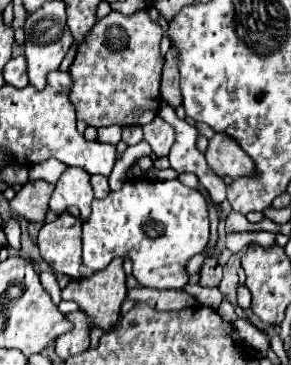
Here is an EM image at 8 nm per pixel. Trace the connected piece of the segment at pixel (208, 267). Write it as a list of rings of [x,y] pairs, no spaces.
[[[206,257],[202,269],[200,269],[200,285],[202,287],[216,287],[222,279],[222,267],[214,257]]]

